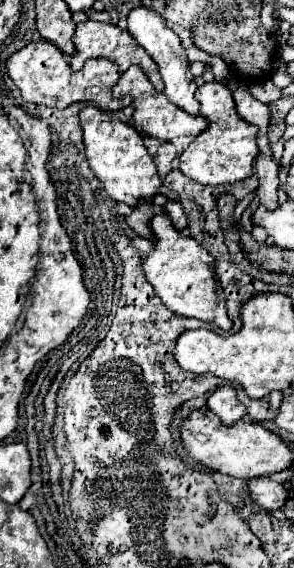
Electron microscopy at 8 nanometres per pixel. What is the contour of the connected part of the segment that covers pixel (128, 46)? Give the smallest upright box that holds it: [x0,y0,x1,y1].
[71,20,163,92]

